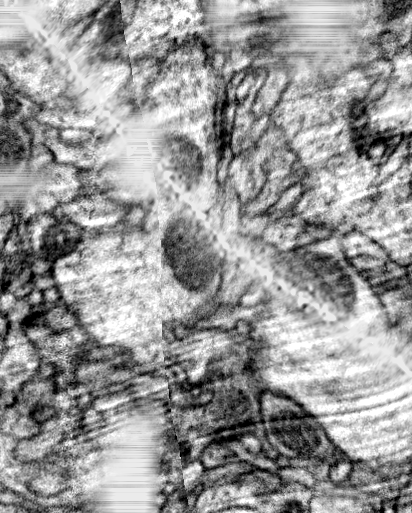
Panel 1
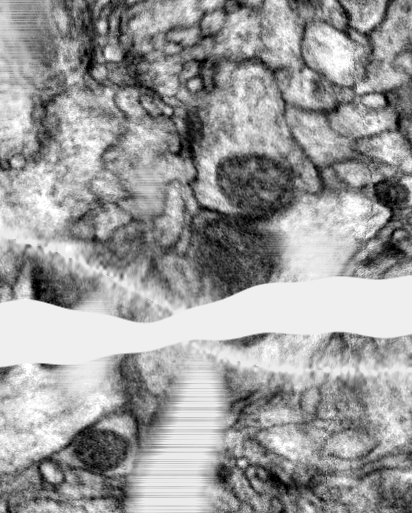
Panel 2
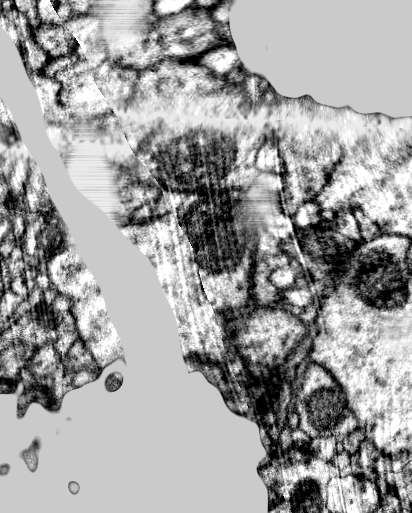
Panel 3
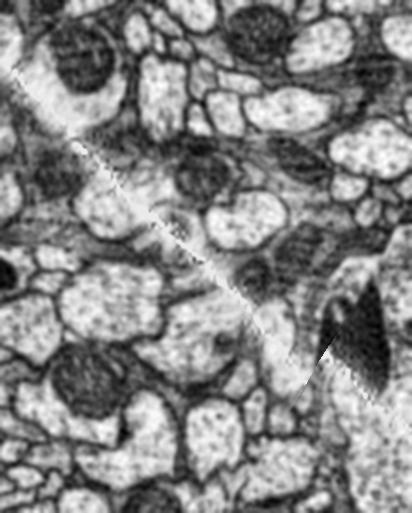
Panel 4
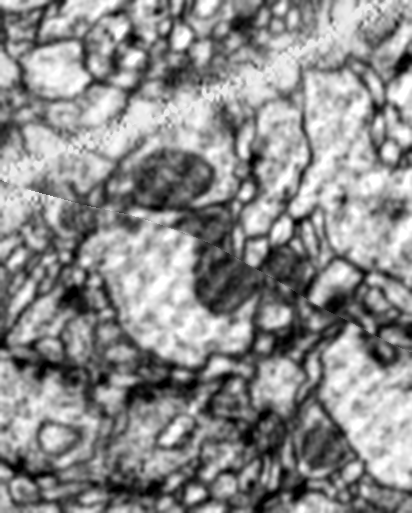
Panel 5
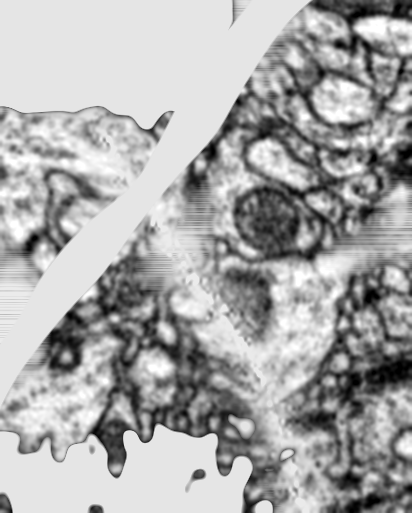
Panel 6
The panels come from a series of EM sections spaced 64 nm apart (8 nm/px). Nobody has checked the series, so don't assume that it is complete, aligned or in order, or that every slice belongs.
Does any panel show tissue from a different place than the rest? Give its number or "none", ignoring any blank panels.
4

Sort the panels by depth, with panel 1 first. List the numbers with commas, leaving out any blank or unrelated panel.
1, 2, 3, 5, 6

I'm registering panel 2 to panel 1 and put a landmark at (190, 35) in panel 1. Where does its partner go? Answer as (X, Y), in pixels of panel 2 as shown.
(235, 50)

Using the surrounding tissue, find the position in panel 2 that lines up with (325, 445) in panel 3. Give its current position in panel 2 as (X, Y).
(94, 482)

